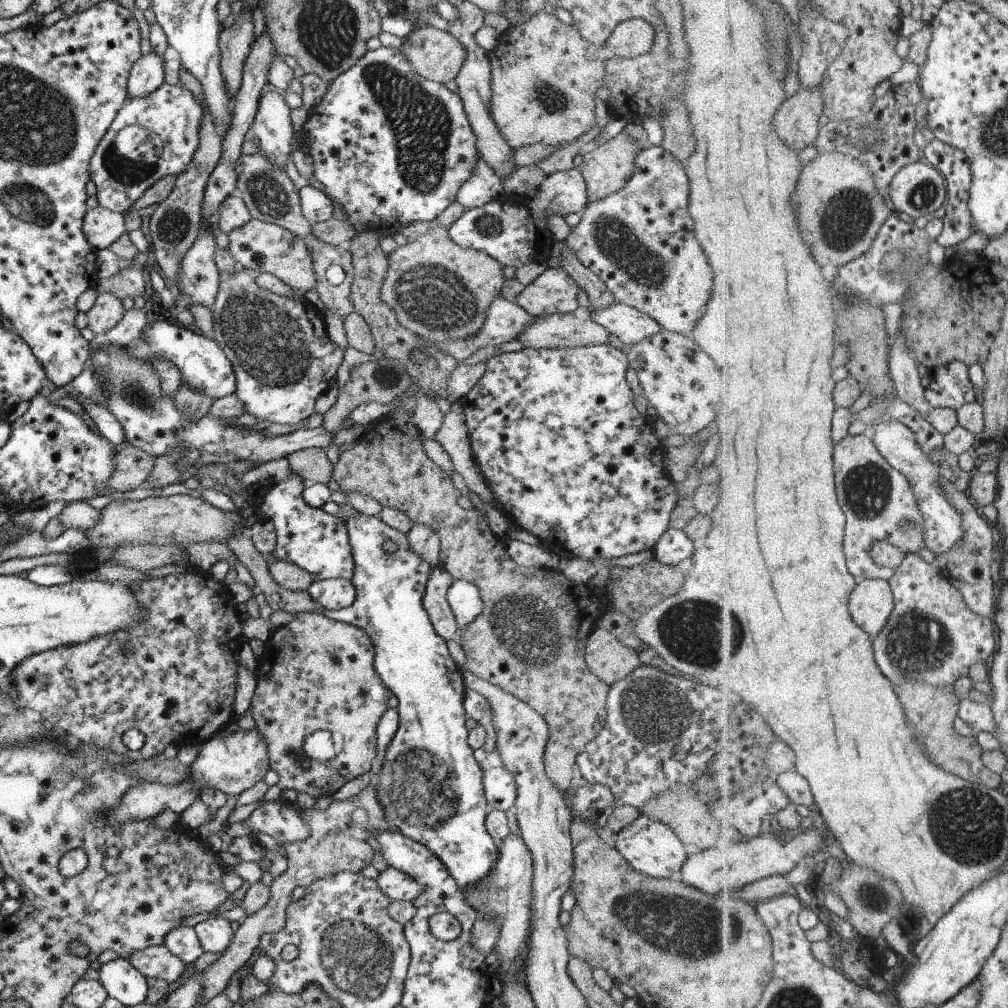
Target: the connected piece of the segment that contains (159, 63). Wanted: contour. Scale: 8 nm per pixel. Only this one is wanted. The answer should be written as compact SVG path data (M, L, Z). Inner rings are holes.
M153 51L131 66L126 83L128 99L148 96L164 82L164 62Z

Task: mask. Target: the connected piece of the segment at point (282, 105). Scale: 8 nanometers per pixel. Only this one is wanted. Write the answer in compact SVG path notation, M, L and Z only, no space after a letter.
M266 86L257 102L251 129L259 142L263 156L284 170L288 155L291 156L293 131L290 110L281 94Z

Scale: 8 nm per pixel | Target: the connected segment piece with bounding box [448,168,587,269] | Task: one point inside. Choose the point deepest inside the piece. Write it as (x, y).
(511, 235)

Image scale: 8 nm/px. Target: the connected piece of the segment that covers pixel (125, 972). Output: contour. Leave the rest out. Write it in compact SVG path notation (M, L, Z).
M118 957L101 965L98 972L98 982L105 993L123 1006L137 1005L147 998L147 980L131 967L128 960Z

